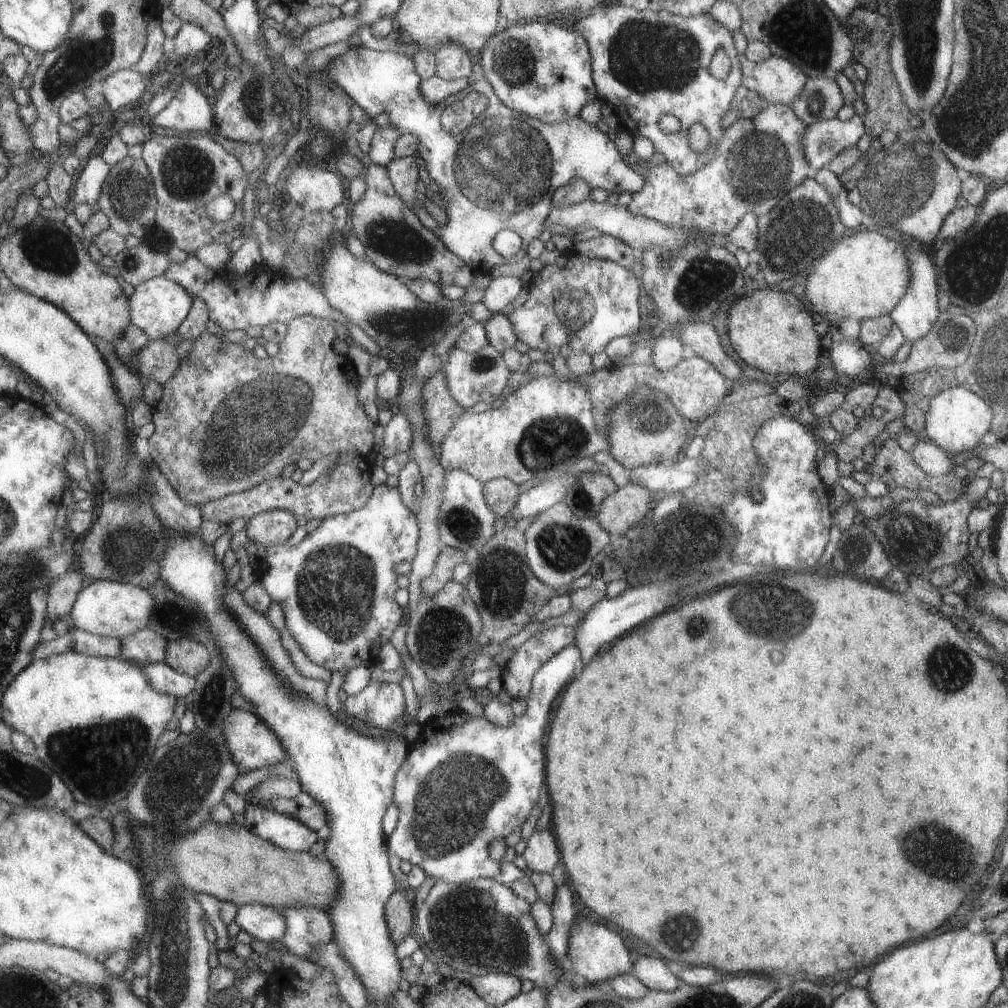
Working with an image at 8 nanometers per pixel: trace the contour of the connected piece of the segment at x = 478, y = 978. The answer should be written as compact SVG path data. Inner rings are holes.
M487 973L474 975L469 982L475 989L475 994L488 1005L498 1007L517 997L519 992L519 980L512 974Z

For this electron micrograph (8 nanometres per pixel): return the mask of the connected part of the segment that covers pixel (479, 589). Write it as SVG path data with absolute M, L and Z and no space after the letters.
M514 527L502 528L477 551L472 564L471 580L466 587L474 598L479 618L482 619L482 629L477 637L480 645L501 644L519 633L529 623L531 614L535 614L535 610L556 594L553 588L541 584L531 570L524 567L523 558L523 532Z

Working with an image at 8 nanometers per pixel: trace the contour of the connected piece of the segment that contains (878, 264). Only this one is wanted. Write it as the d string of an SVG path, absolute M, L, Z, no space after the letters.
M873 230L850 232L853 232L851 236L841 238L825 258L815 262L805 284L805 296L825 318L859 320L859 334L855 341L875 348L892 326L888 314L907 290L909 268L899 241Z

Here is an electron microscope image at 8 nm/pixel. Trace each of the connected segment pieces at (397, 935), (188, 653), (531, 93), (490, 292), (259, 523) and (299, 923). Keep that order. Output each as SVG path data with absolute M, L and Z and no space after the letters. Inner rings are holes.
M395 891L386 902L385 914L391 940L399 946L411 934L413 928L413 906L404 891Z
M178 638L175 642L169 641L165 662L183 674L196 677L211 664L211 652L195 640Z
M547 20L508 24L508 27L499 34L490 37L475 56L483 70L481 76L485 78L503 106L545 123L563 122L567 118L575 118L587 102L596 98L589 62L590 54L583 36L577 30L561 28Z
M508 276L491 277L483 290L481 302L491 314L501 313L516 298L521 288L519 279Z
M268 510L248 520L245 530L248 540L257 546L279 546L295 534L299 528L297 516L287 510Z
M284 908L287 932L280 940L288 952L308 959L315 946L335 942L335 926L328 912L319 908Z

